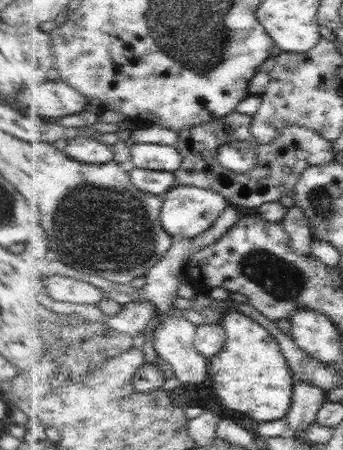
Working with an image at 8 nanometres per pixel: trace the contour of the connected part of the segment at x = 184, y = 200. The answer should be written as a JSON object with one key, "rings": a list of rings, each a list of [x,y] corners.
{"rings":[[[188,185],[175,186],[166,196],[162,212],[162,220],[168,232],[178,240],[179,238],[196,239],[211,230],[224,211],[228,210],[230,202],[226,196],[216,190],[193,187]]]}

